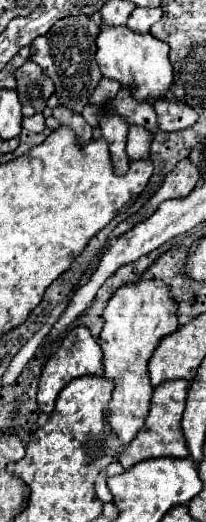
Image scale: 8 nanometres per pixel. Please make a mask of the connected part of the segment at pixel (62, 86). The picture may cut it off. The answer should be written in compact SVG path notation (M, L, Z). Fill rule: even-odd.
M69 16L59 20L47 36L39 36L31 50L35 52L31 58L35 64L39 64L47 76L55 84L55 96L59 102L75 112L81 112L89 104L89 96L93 94L95 86L103 78L95 60L95 38L99 34L99 26L89 16Z

